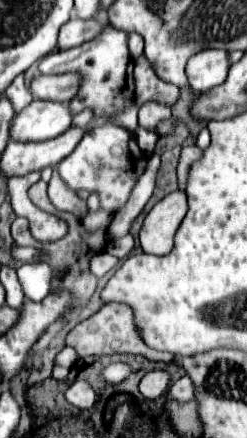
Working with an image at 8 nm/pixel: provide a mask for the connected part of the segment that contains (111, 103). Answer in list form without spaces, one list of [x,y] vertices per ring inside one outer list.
[[[111,25],[93,41],[83,43],[79,47],[67,49],[67,51],[53,51],[45,55],[39,61],[39,73],[41,75],[59,75],[67,71],[79,71],[83,75],[81,89],[77,97],[71,99],[73,113],[83,111],[85,107],[91,107],[95,115],[109,113],[113,123],[123,125],[129,131],[137,129],[137,103],[133,95],[133,59],[129,55],[129,35],[123,31],[113,29]]]

